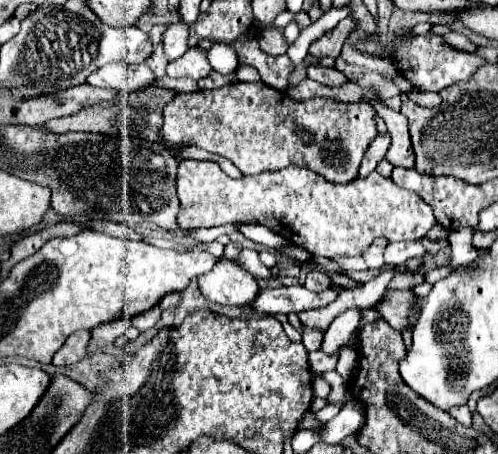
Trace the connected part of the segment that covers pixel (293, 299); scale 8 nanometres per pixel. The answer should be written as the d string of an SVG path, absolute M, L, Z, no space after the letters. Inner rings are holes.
M279 286L259 290L249 308L257 314L291 314L319 306L327 306L337 298L333 288L325 292L311 292L305 286Z

